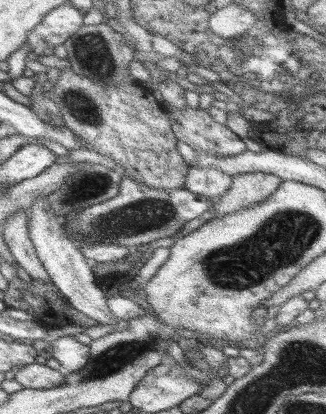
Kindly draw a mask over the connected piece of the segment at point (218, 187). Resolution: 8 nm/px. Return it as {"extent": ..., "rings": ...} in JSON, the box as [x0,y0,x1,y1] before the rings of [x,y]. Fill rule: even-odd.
{"extent":[183,168,232,200],"rings":[[[190,168],[185,175],[183,189],[209,200],[216,200],[227,192],[232,184],[232,177],[221,170],[205,170],[205,168]]]}

